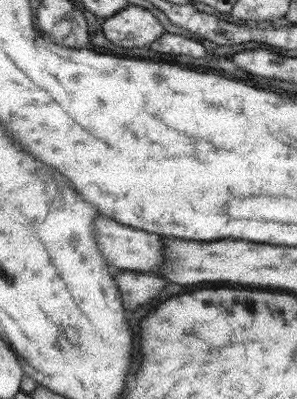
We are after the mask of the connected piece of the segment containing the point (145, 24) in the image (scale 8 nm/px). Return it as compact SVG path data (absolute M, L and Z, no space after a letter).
M136 5L127 6L101 23L106 38L124 48L146 48L164 34L162 24L152 16L152 12Z

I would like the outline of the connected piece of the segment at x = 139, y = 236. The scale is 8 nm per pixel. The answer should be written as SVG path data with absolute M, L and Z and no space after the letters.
M98 214L98 218L95 218L95 239L107 265L118 271L141 270L150 273L158 270L165 260L163 238L160 240L159 234L124 226L111 218L104 218L104 215Z

